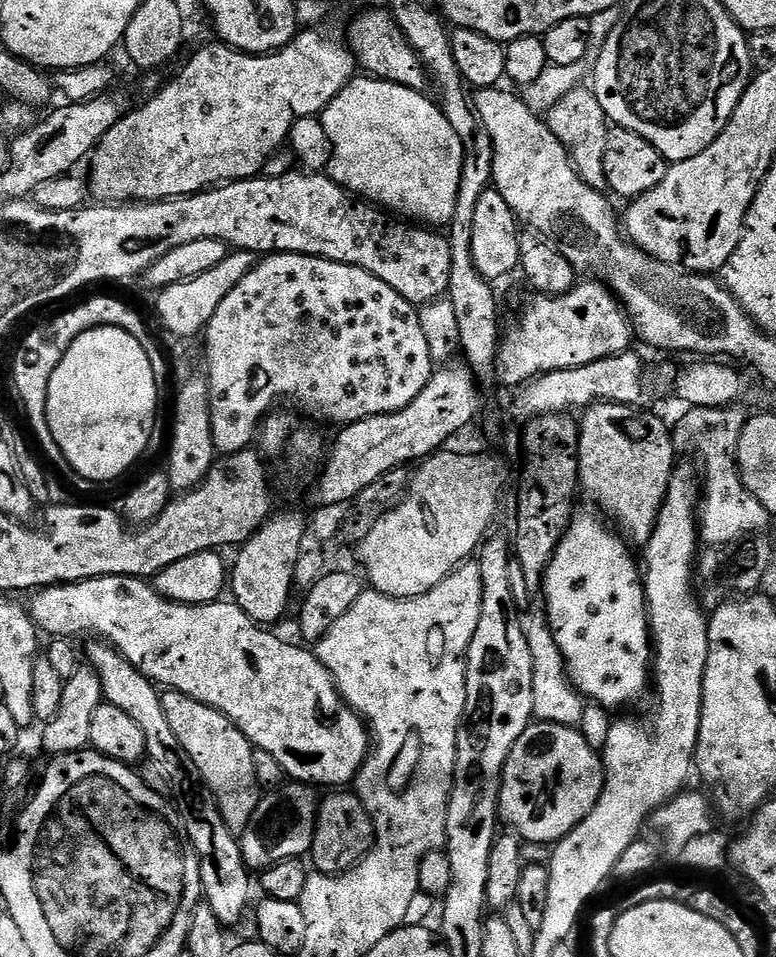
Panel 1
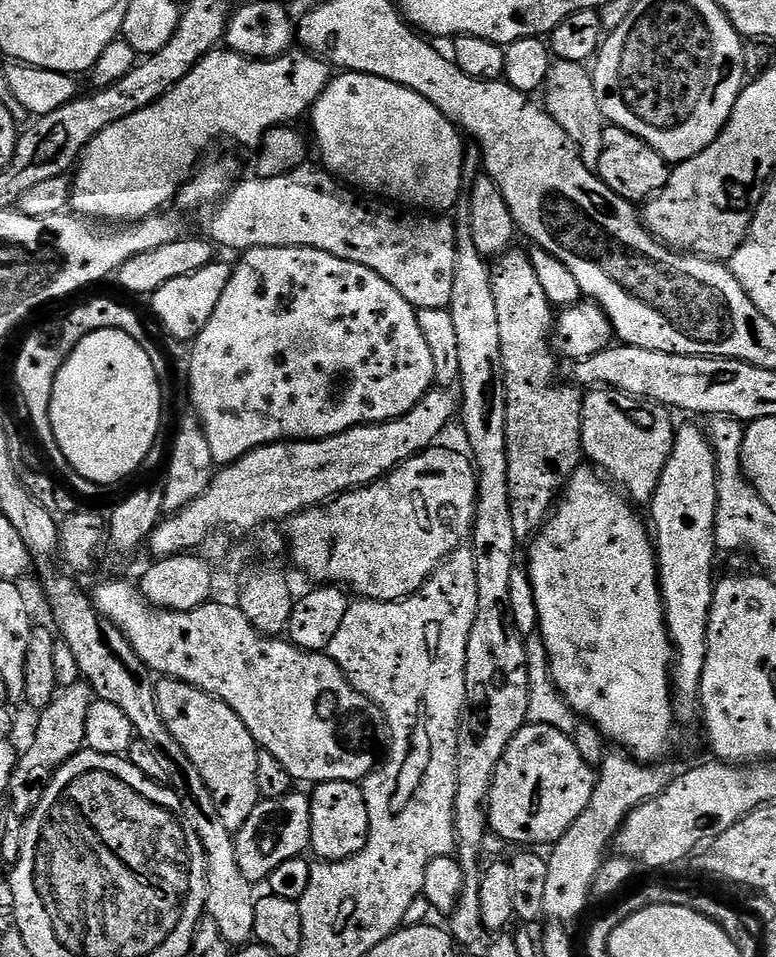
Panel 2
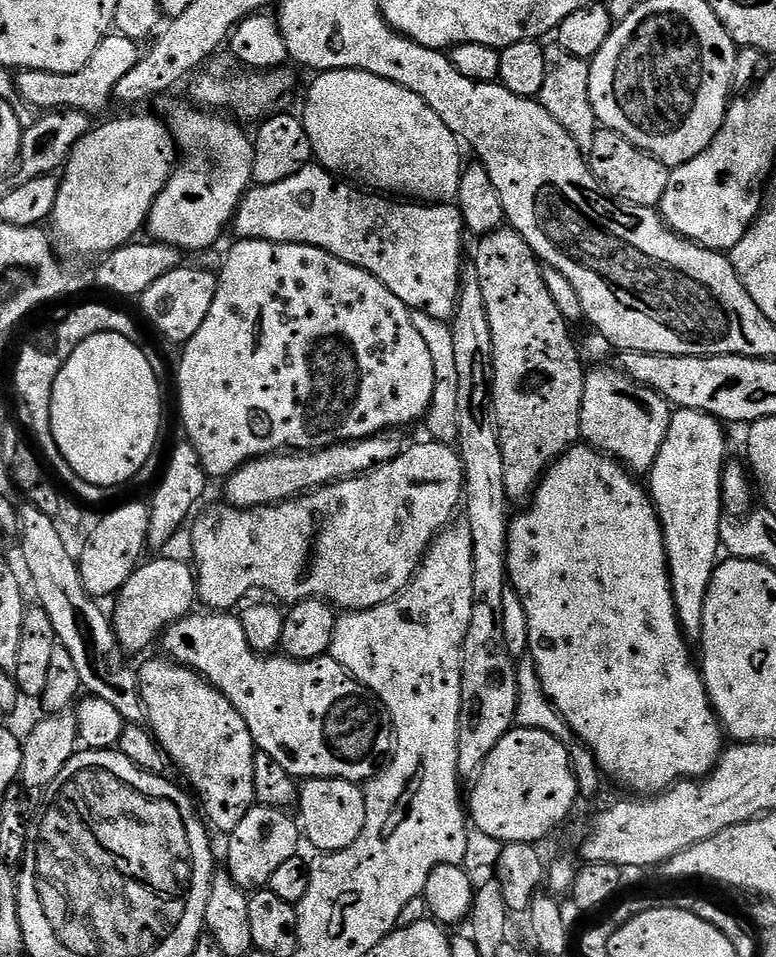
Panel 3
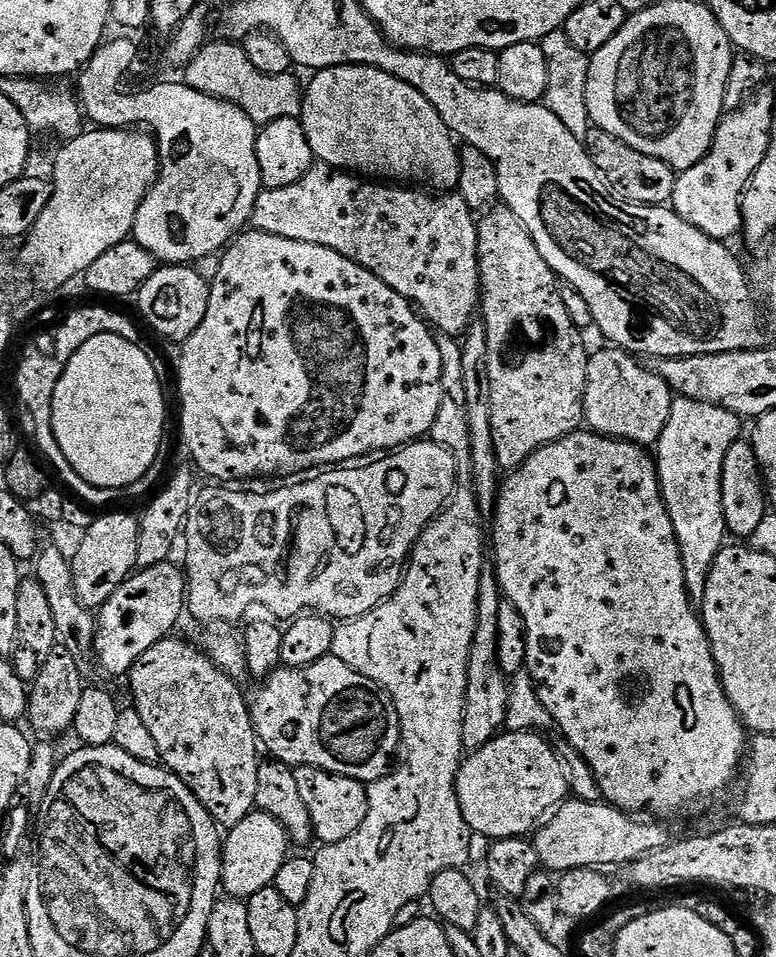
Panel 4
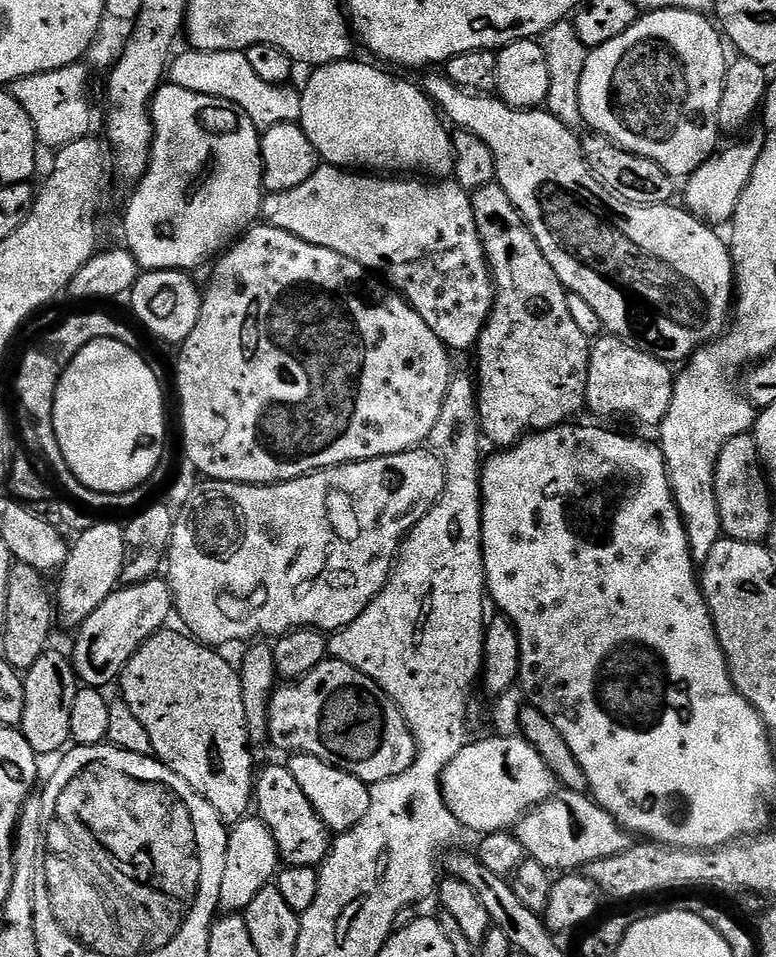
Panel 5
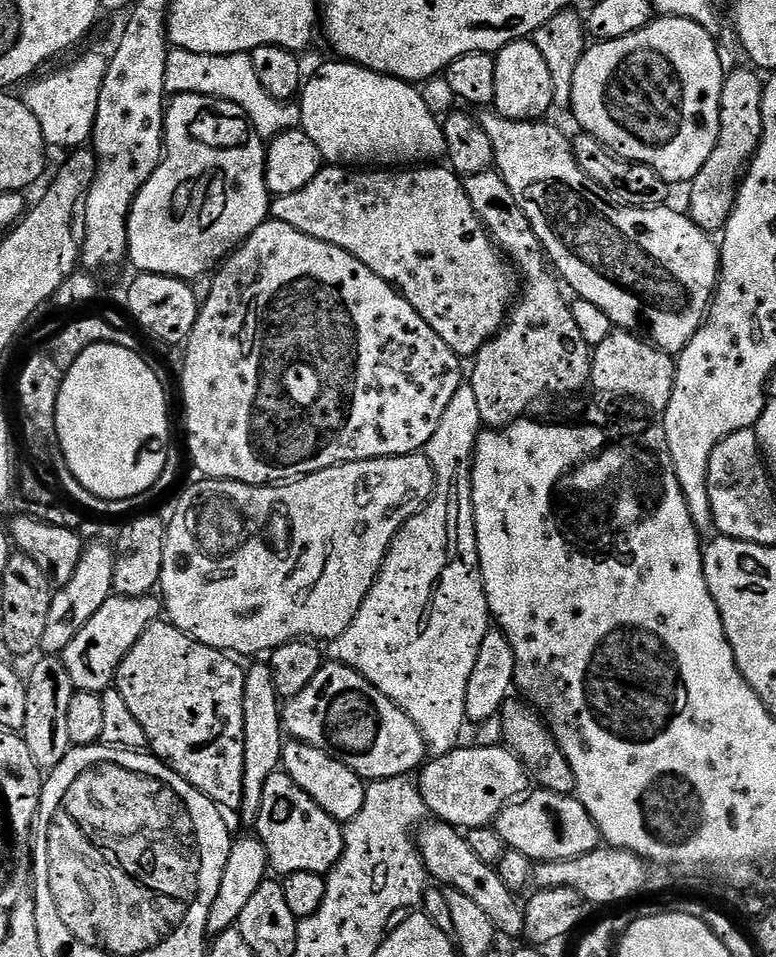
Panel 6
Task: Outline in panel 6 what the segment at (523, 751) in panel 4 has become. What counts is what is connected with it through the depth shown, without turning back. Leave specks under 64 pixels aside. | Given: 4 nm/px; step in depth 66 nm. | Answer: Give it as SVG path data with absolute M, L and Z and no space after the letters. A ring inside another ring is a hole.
M458 746L444 756L429 759L419 773L418 787L429 813L437 821L461 830L486 828L509 802L529 791L530 773L507 746L464 747Z

